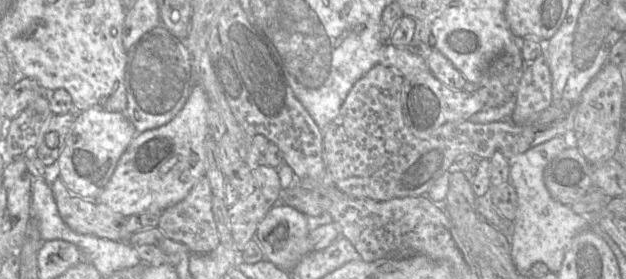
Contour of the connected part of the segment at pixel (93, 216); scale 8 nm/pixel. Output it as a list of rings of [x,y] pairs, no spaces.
[[[57,177],[50,184],[58,212],[75,232],[115,241],[127,241],[132,234],[126,229],[125,216],[98,202],[70,192]]]

